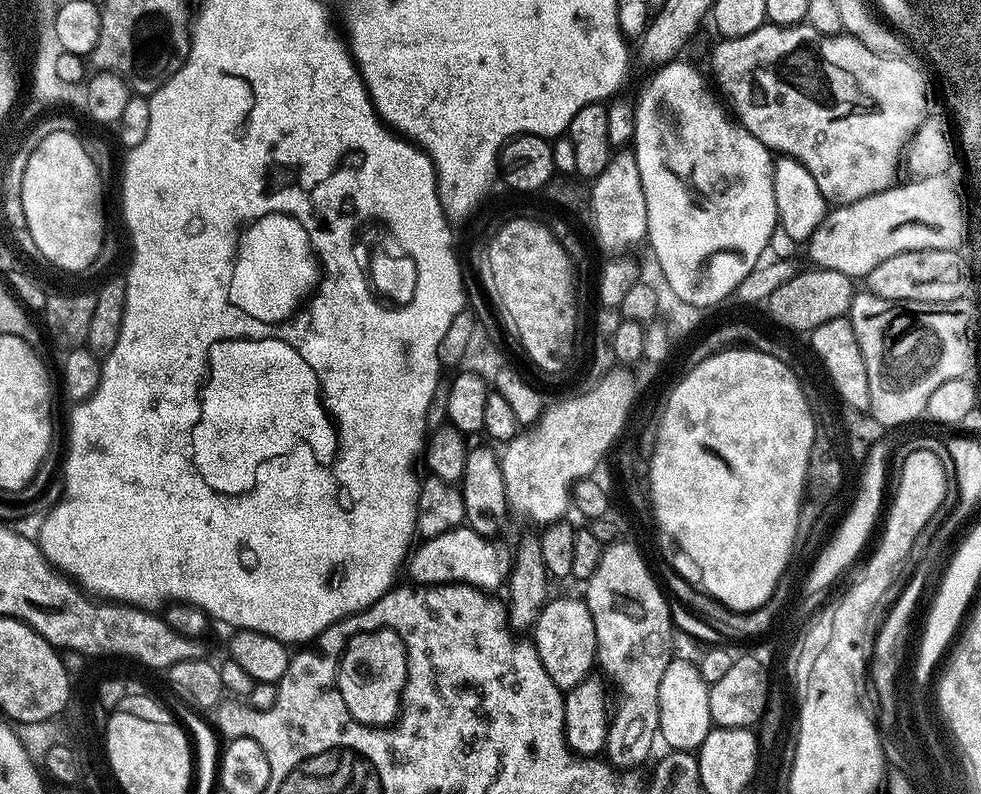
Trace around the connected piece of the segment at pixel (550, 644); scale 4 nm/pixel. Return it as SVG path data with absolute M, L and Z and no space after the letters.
M549 599L544 609L538 614L530 639L536 646L536 653L550 678L560 689L567 690L583 680L589 679L588 672L597 663L596 635L594 634L594 618L590 614L587 603L583 599L556 600Z

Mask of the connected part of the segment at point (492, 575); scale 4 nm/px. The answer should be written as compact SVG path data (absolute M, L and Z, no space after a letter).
M461 526L438 538L424 540L410 558L413 581L416 584L473 584L476 588L496 590L501 587L500 556L491 539L479 536L474 529Z

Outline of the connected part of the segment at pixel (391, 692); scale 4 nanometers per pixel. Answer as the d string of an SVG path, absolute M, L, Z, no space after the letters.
M372 628L351 636L336 669L336 689L346 702L346 710L360 724L382 728L396 723L400 699L406 686L408 659L404 640L393 628Z

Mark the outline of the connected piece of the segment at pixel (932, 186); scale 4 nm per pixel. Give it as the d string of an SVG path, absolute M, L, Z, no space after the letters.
M951 175L922 176L912 178L909 184L897 183L884 192L875 192L853 204L841 204L827 213L824 221L806 241L808 254L817 268L838 270L853 278L867 278L878 262L886 262L894 254L910 250L948 250L948 246L960 239L963 221L960 204L953 189L957 185Z

